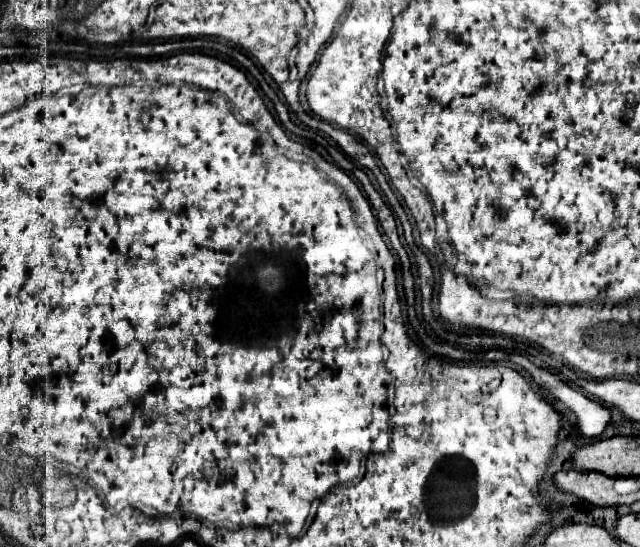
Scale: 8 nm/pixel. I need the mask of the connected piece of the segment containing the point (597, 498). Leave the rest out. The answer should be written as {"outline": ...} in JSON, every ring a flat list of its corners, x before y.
{"outline":[[558,471,552,481,562,493,576,495,578,499,584,499,596,507,624,503,624,497,614,491,614,479,596,471]]}

